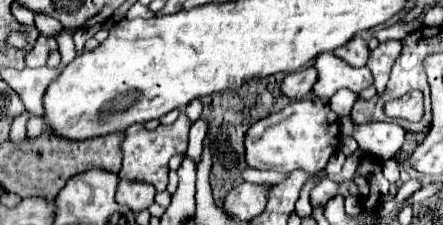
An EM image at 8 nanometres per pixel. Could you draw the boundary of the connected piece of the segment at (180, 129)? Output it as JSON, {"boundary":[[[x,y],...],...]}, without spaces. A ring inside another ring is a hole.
{"boundary":[[[180,114],[178,120],[170,126],[160,124],[156,130],[146,130],[142,124],[134,124],[130,128],[124,130],[124,140],[122,140],[122,170],[120,170],[120,178],[126,180],[142,180],[142,182],[150,182],[158,192],[166,190],[168,186],[168,160],[174,154],[184,154],[186,146],[188,146],[188,130],[190,130],[192,122],[186,118],[186,114]]]}

